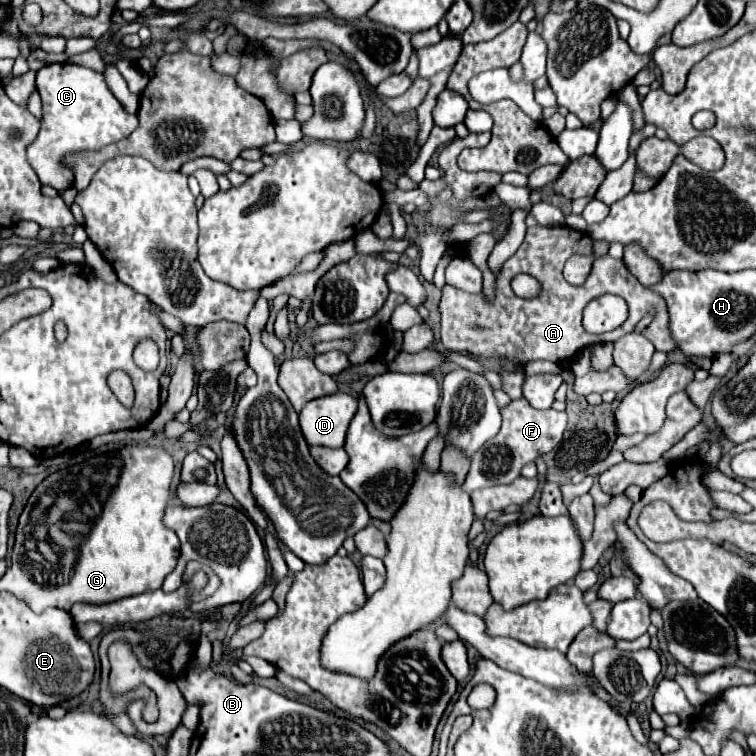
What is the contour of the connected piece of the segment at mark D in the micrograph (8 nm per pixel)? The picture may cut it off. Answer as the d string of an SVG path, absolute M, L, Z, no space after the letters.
M335 392L315 398L299 414L301 430L311 446L341 448L345 444L347 428L357 414L359 398L347 392Z

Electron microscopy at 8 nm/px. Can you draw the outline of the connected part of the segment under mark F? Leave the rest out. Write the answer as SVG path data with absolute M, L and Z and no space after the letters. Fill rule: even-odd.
M525 398L513 400L503 408L503 426L495 438L485 442L479 452L471 460L471 468L467 474L467 480L463 484L463 490L467 494L473 494L481 488L511 484L515 478L521 476L521 468L529 462L535 462L539 456L549 454L553 448L559 446L565 426L567 426L567 414L557 410L535 410L529 406Z

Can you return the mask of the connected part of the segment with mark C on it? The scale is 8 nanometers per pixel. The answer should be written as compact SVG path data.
M71 62L43 66L37 72L37 92L41 94L41 100L43 100L43 122L41 122L41 130L39 130L37 138L27 146L27 160L29 160L31 168L35 170L35 174L39 176L41 184L49 184L59 192L63 192L71 184L71 168L61 164L61 160L65 156L77 154L83 150L97 152L97 150L105 148L107 144L115 144L115 142L127 138L137 128L137 116L127 114L121 108L121 104L117 102L117 98L111 94L103 74L99 74L87 66L79 66L79 64L71 64Z

